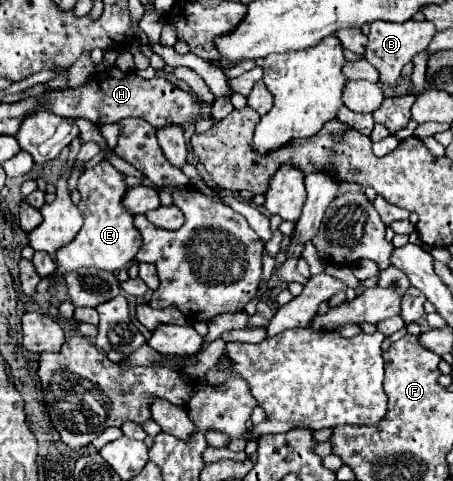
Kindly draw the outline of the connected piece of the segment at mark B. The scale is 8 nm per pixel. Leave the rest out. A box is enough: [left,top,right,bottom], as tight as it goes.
[364,20,436,86]

